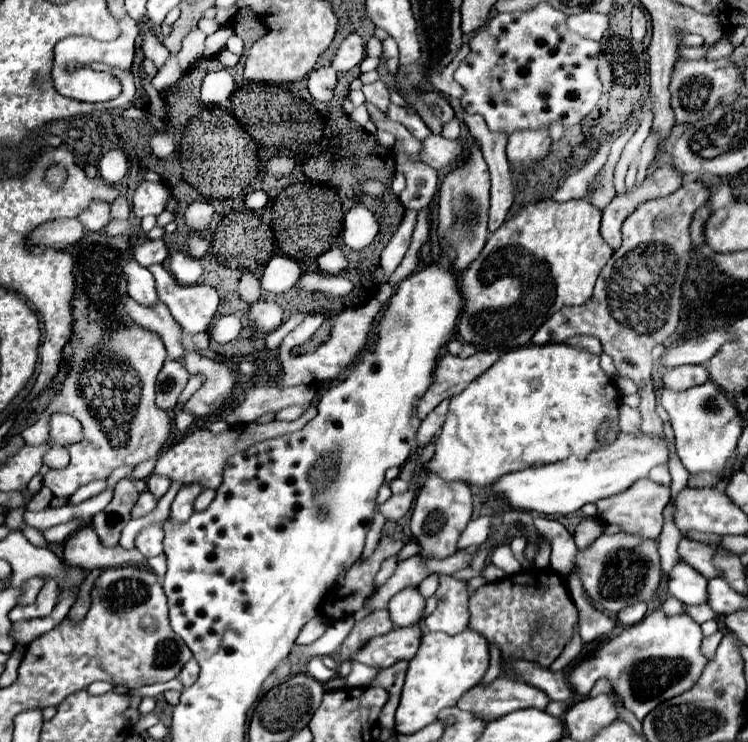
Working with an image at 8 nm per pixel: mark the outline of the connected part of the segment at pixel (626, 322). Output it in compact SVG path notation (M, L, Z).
M686 181L682 187L662 199L652 199L646 203L640 203L624 221L622 225L622 247L612 255L612 259L604 265L604 273L600 273L592 297L580 305L580 307L562 307L556 311L532 337L534 345L546 345L546 343L562 343L568 337L574 335L592 335L600 339L604 353L608 353L614 359L614 365L622 377L630 377L638 385L640 395L640 413L642 413L642 427L640 431L646 435L658 435L664 437L664 423L656 415L656 397L652 387L652 349L666 341L678 325L678 313L680 313L680 285L686 275L686 265L690 259L690 223L692 215L698 207L702 207L708 201L708 189L700 181Z

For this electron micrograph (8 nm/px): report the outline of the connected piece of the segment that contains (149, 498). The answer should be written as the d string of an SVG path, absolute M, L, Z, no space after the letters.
M148 491L140 493L140 497L138 497L136 505L134 505L134 507L132 507L132 511L130 511L130 517L132 517L132 519L140 519L140 517L148 515L148 513L156 507L156 503L158 503L158 499L156 499L154 495L150 495Z

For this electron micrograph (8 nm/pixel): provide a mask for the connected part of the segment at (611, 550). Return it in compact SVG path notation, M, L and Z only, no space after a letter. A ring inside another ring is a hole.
M618 531L614 535L604 533L586 551L578 551L572 571L578 571L586 593L608 613L618 613L624 607L622 601L626 601L626 605L638 601L650 603L656 599L662 573L658 541L628 531Z

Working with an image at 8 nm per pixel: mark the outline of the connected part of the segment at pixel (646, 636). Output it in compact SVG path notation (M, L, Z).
M656 609L650 615L646 615L640 623L636 623L634 627L626 627L620 635L604 641L602 647L600 645L594 653L580 660L570 672L570 685L574 687L574 693L578 693L578 697L586 697L592 685L600 677L606 677L614 691L618 693L618 697L622 699L622 705L626 705L626 709L632 711L636 719L642 721L662 701L668 701L670 697L676 697L682 691L688 691L698 681L698 675L702 675L708 663L708 659L702 655L702 639L704 639L702 629L692 617L688 615L668 617L664 615L664 611Z

